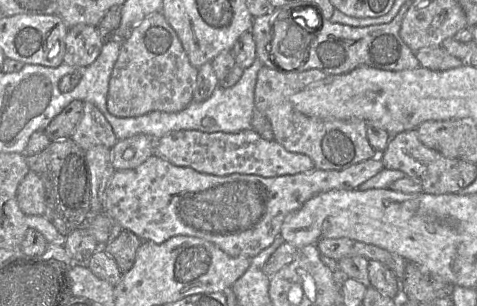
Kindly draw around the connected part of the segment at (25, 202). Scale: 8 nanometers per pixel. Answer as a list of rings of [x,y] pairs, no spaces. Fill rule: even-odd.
[[[29,171],[18,185],[16,199],[20,210],[25,215],[44,216],[45,187],[34,171]]]

